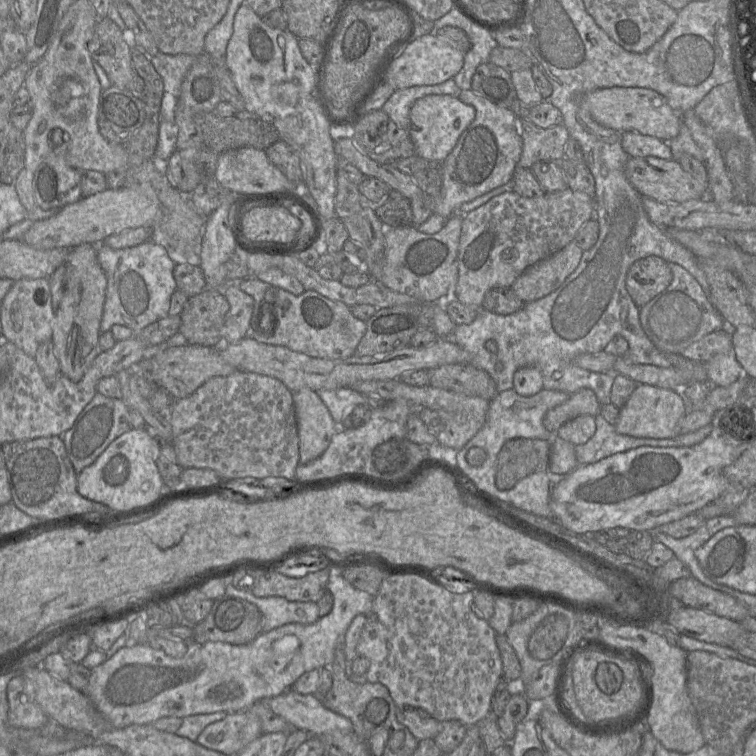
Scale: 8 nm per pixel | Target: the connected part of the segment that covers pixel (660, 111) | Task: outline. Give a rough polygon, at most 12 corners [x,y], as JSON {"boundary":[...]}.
{"boundary":[[610,87],[584,96],[599,124],[665,142],[681,115],[647,88]]}

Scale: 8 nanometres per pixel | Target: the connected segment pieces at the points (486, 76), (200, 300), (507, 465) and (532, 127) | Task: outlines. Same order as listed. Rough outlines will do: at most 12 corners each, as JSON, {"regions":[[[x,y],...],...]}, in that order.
{"regions":[[[490,61],[471,90],[505,108],[518,99],[511,73]],[[222,288],[189,297],[187,345],[220,347],[229,308]],[[507,441],[498,455],[496,486],[509,490],[549,471],[550,443]],[[521,117],[518,168],[560,161],[571,137],[563,124],[543,129]]]}

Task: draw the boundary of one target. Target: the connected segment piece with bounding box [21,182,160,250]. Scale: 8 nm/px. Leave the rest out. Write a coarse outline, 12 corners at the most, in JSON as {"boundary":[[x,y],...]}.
{"boundary":[[149,182],[107,188],[36,221],[21,241],[41,250],[100,244],[153,227]]}

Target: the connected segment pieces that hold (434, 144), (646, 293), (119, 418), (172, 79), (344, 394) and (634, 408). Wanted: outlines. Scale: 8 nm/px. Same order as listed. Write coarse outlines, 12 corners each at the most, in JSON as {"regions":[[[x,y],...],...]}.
{"regions":[[[451,95],[414,102],[415,154],[441,163],[475,118]],[[652,255],[630,267],[626,288],[641,308],[672,279],[669,263]],[[97,392],[60,436],[77,475],[132,429],[122,399]],[[158,52],[150,60],[164,91],[178,98],[196,58]],[[350,387],[317,391],[340,425],[370,398]],[[640,384],[615,429],[673,438],[689,403],[682,391]]]}

